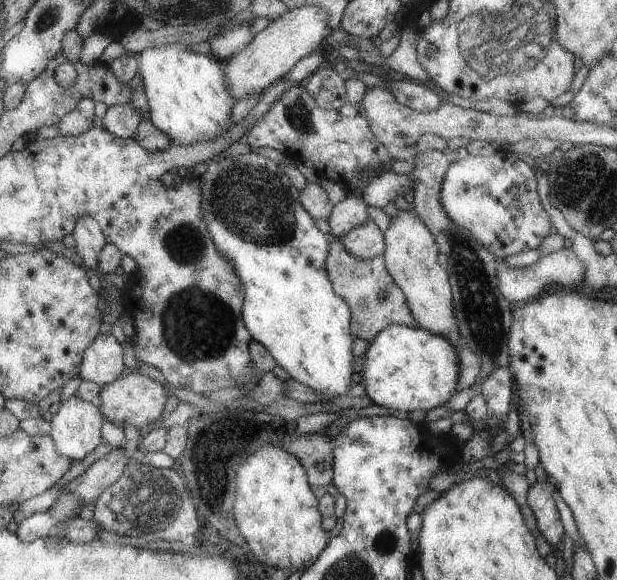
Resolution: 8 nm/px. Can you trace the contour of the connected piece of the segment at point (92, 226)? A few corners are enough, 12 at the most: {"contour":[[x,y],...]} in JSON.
{"contour":[[79,216],[71,234],[75,251],[96,271],[106,242],[97,220]]}

